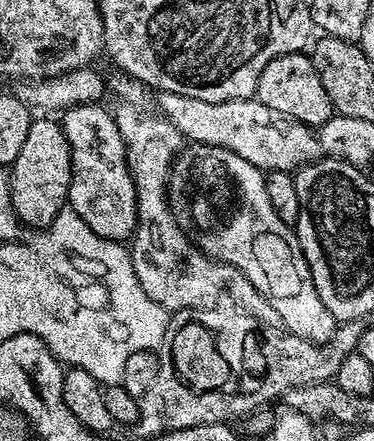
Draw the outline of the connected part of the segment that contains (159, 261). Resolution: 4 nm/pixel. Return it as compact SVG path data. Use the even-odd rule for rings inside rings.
M125 82L118 88L124 99L113 105L114 121L126 147L128 170L134 179L138 221L128 244L130 261L144 286L147 300L164 306L173 314L193 308L213 308L222 295L231 300L247 316L255 316L267 328L278 328L282 319L262 295L236 270L236 266L213 260L202 253L193 239L174 219L171 205L167 200L170 169L184 147L184 137L172 126L172 122L158 111L155 101L150 100L147 89L137 82Z

